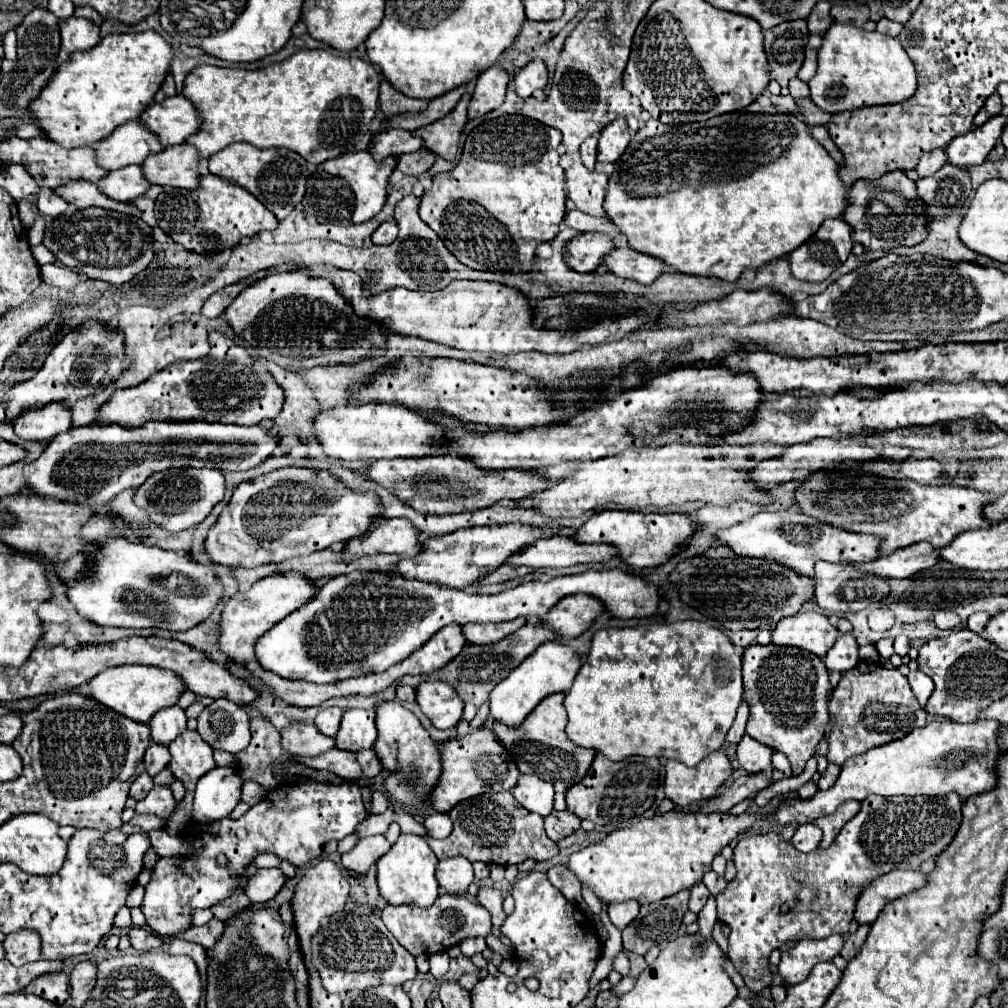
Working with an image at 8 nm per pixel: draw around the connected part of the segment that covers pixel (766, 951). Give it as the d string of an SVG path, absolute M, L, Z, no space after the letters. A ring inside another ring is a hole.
M948 793L948 795L936 795L936 797L900 797L900 795L894 795L894 797L866 797L866 801L862 801L862 809L842 827L842 831L838 833L838 837L834 839L834 843L828 847L828 849L822 849L818 847L814 853L800 853L794 843L788 839L784 839L778 831L768 831L768 833L758 833L758 835L750 835L750 837L744 837L736 843L734 847L734 865L736 865L736 877L728 883L726 891L716 895L716 905L718 905L718 919L730 927L730 947L728 947L728 959L732 961L732 965L736 967L736 971L742 975L746 987L754 993L760 993L762 989L766 989L772 981L772 973L770 973L770 965L768 965L768 957L774 949L780 949L782 945L794 945L798 941L802 941L804 937L808 939L826 939L828 935L832 933L840 933L840 935L846 935L848 933L848 925L854 917L854 907L856 907L856 901L862 893L864 887L868 887L874 879L878 879L880 875L886 875L894 869L918 869L928 857L934 857L934 855L940 855L954 839L954 835L958 833L960 829L960 823L962 823L962 803L964 799L958 797L956 793ZM782 903L786 903L790 907L788 913L780 913L780 907Z

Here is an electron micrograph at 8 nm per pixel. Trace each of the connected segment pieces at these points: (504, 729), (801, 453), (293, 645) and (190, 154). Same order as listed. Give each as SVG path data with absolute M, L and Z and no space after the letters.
M556 693L556 695L542 699L538 703L538 709L534 709L534 713L530 713L530 717L526 717L526 721L522 721L522 725L518 727L490 723L490 729L498 733L498 739L506 743L512 757L518 761L520 773L530 773L530 775L550 781L556 793L566 793L572 785L580 783L596 755L596 751L584 749L572 743L568 735L564 733L564 725L568 719L566 719L566 709L562 701L564 701L564 693Z
M816 438L806 444L796 444L788 447L786 455L758 461L758 467L748 469L746 477L760 487L780 485L780 483L794 481L794 479L806 479L810 473L814 473L818 469L828 469L828 465L834 465L834 463L856 463L856 461L870 461L870 459L882 459L882 457L884 457L882 449L876 449L876 447L870 447L870 445L860 445L851 438L840 440Z
M620 569L584 571L584 573L554 577L546 581L536 579L536 581L522 583L514 589L506 589L498 595L480 595L480 593L472 593L470 589L450 589L450 587L442 587L434 583L422 583L416 579L404 579L402 575L390 575L390 573L354 571L348 575L328 579L310 601L306 601L300 609L292 611L288 617L278 621L270 631L266 631L256 641L256 661L266 671L272 671L284 679L312 681L312 683L334 683L334 681L342 681L350 677L382 673L390 669L392 665L400 663L402 659L406 659L412 651L420 649L438 629L446 625L504 623L516 617L542 619L546 615L546 609L556 605L558 599L576 595L576 593L586 593L598 599L610 615L620 617L620 619L652 615L660 601L658 589L648 585L642 577L620 571Z
M182 143L162 149L154 157L148 157L142 167L152 185L170 185L184 189L198 189L200 185L200 153L194 145Z

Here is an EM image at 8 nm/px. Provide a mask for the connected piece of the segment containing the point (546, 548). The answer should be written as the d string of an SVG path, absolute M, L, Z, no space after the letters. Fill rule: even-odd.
M554 535L550 539L538 539L524 551L514 553L508 557L508 565L518 567L532 567L532 569L546 569L546 567L572 567L578 563L598 563L608 561L610 557L618 555L610 545L582 545L576 543L572 537Z

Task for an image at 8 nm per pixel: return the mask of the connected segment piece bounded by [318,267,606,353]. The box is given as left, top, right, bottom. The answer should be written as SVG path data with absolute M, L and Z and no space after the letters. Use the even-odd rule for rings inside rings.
M326 267L318 273L330 271L332 285L354 307L358 317L378 323L398 335L414 335L420 339L436 341L448 347L464 351L494 351L494 353L518 353L518 351L542 351L542 353L572 353L582 345L598 345L606 339L602 325L578 333L574 337L558 337L558 333L542 333L530 325L528 299L516 289L500 283L486 281L452 281L440 291L410 291L394 287L378 295L364 295L364 281L356 271Z

